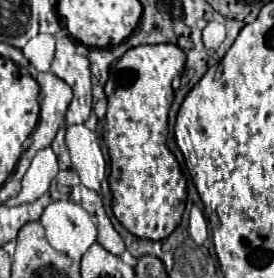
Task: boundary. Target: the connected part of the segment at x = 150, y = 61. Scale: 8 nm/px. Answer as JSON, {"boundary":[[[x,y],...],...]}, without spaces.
{"boundary":[[[164,43],[164,45],[138,45],[138,47],[132,47],[130,51],[126,51],[122,55],[122,59],[116,63],[116,67],[110,71],[110,79],[106,83],[106,99],[108,99],[108,111],[106,111],[106,125],[104,125],[104,141],[108,145],[108,153],[110,153],[110,177],[108,177],[108,183],[110,183],[110,189],[112,189],[112,209],[114,209],[114,215],[116,219],[136,237],[140,239],[150,239],[150,241],[162,241],[166,237],[170,237],[170,233],[180,225],[180,219],[182,219],[182,213],[184,213],[184,205],[186,205],[186,177],[182,175],[180,171],[180,165],[176,161],[176,157],[170,153],[168,145],[166,145],[166,139],[168,139],[168,111],[170,111],[170,105],[172,105],[172,99],[174,99],[174,91],[172,91],[172,81],[176,75],[180,75],[180,71],[184,69],[184,63],[186,63],[186,55],[184,51],[178,47],[178,45],[172,45],[172,43]]]}

